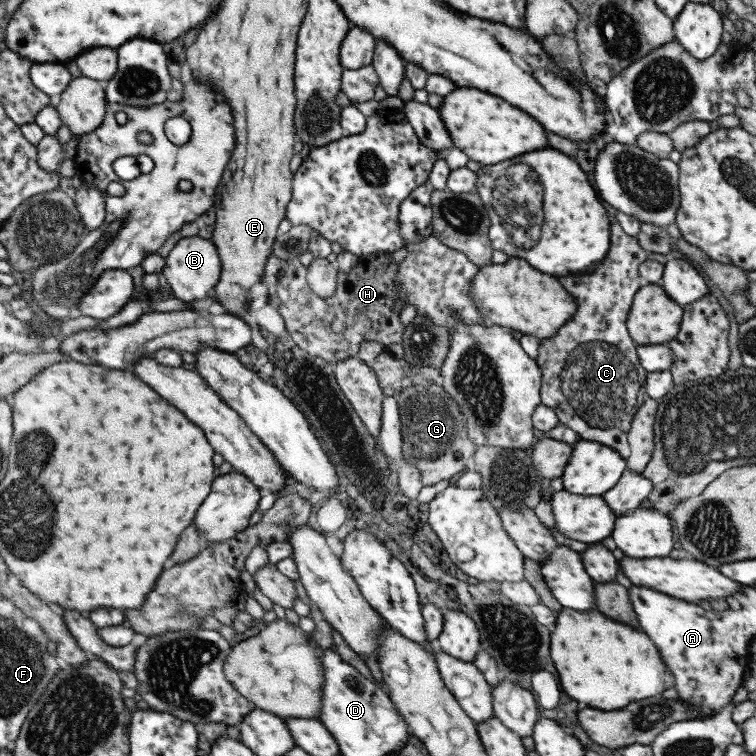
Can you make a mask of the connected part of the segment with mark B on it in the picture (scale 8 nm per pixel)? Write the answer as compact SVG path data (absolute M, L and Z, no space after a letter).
M198 235L178 239L165 256L161 270L171 288L171 297L184 302L203 300L209 296L219 279L219 271L220 260L215 245L209 239L203 239Z

